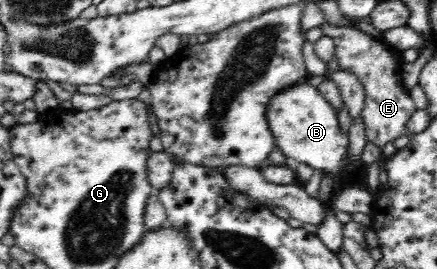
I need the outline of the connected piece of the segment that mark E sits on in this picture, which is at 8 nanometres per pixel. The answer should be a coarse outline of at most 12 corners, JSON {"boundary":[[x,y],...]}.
{"boundary":[[352,25],[333,27],[337,62],[365,89],[367,143],[410,136],[418,108],[402,51]]}

